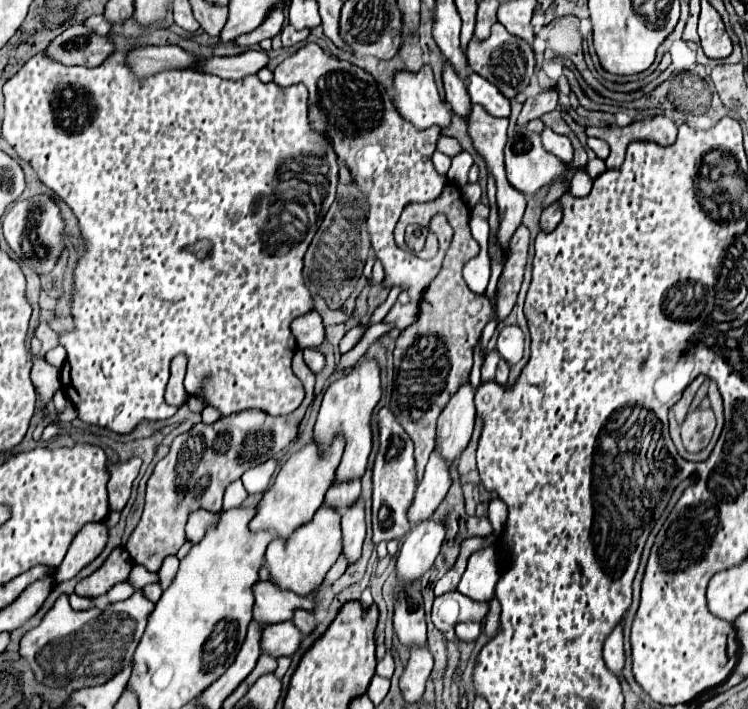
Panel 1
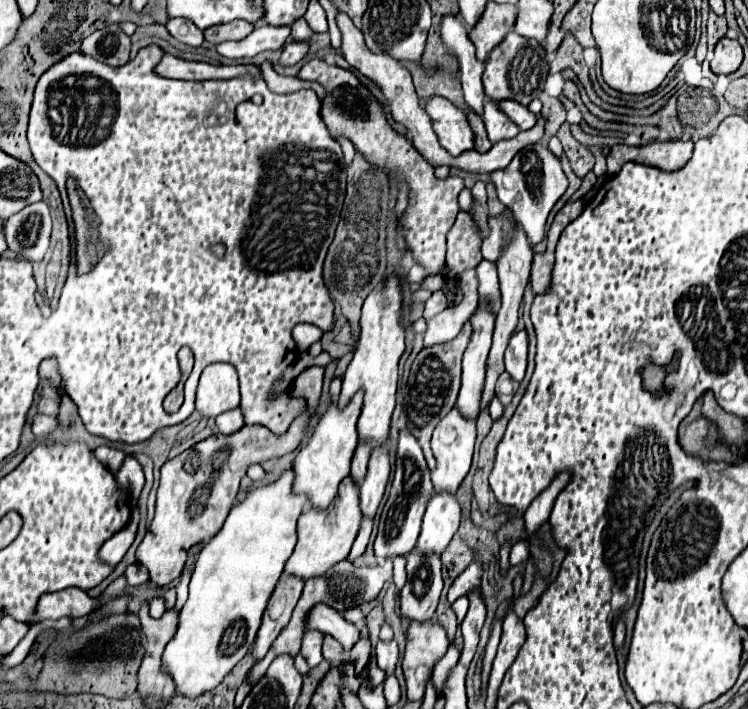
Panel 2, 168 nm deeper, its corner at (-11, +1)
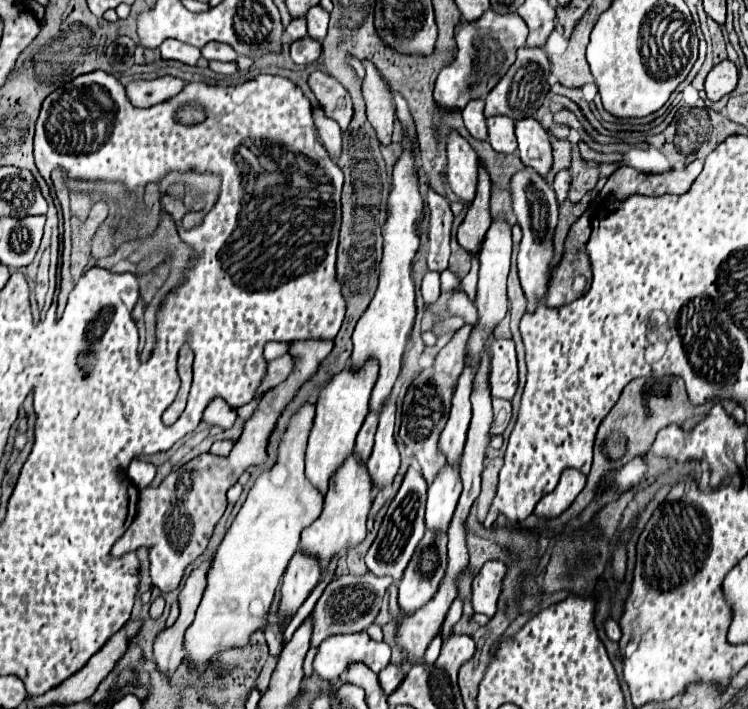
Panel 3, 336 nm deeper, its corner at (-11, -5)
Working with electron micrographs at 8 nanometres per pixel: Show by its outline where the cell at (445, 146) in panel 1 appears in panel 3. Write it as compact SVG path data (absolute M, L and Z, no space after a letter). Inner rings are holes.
M362 60L366 76L362 80L362 94L368 108L368 120L374 126L378 140L382 144L390 144L392 128L396 120L396 104L394 104L394 90L382 78L380 70L374 66L372 60Z

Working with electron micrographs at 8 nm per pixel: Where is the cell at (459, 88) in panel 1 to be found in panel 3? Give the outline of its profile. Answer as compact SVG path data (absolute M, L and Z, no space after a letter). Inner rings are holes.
M478 162L476 198L474 198L472 206L468 208L464 222L458 228L458 242L468 252L476 252L480 248L480 242L492 224L488 202L490 202L490 174L488 174L486 166L482 162Z

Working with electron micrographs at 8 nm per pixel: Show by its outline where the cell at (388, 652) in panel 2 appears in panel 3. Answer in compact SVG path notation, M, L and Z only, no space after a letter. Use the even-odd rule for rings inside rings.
M366 632L334 634L318 646L314 672L324 680L336 680L348 662L364 662L374 672L380 672L390 664L390 646L374 642Z

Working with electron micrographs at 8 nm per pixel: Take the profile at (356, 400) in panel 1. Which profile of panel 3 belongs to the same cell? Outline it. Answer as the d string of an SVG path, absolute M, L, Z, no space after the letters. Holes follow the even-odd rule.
M406 142L406 150L400 156L400 160L394 166L392 174L392 192L388 196L388 222L384 224L384 258L380 262L380 282L378 290L358 320L352 342L354 352L350 358L352 370L360 370L370 358L378 360L380 374L374 384L372 396L370 396L370 410L380 412L384 402L388 400L392 386L400 374L400 362L402 354L408 344L408 336L412 332L414 320L416 320L416 304L414 304L414 282L410 278L410 262L418 250L420 238L416 234L416 220L422 216L422 198L418 192L418 178L416 178L416 162L412 154L410 142Z

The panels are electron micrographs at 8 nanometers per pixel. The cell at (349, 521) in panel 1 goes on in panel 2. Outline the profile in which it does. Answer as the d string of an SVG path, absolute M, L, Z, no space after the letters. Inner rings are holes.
M386 442L382 446L374 446L368 464L368 474L360 486L360 508L364 516L374 518L376 508L384 496L388 476L390 476L390 448Z

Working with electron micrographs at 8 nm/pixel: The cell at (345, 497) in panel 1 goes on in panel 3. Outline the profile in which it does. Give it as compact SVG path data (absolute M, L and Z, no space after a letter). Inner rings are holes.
M368 412L360 432L358 432L358 438L356 438L356 458L360 462L366 462L370 458L370 452L372 452L372 446L374 446L374 434L376 434L376 426L378 426L378 414L376 412Z

